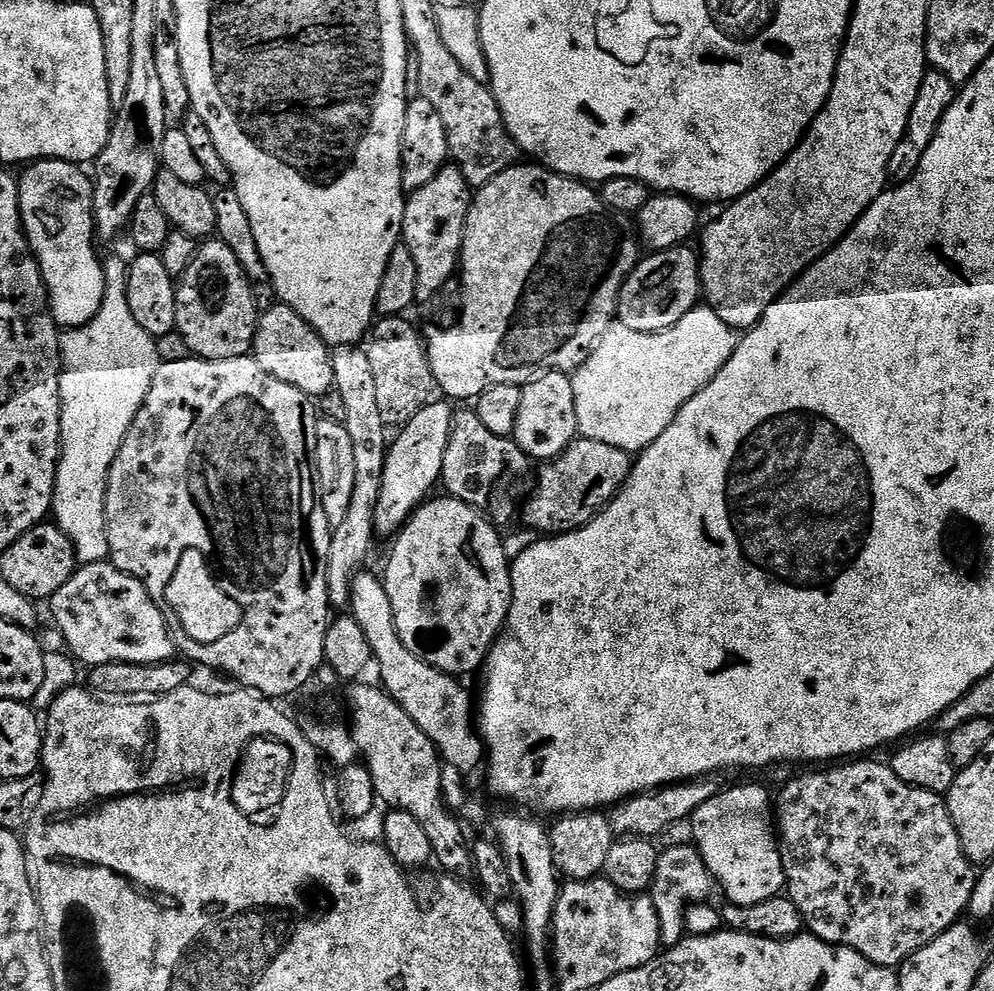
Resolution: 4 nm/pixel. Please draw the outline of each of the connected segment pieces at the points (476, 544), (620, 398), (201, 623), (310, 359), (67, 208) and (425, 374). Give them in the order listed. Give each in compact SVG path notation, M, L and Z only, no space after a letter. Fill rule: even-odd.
M447 494L441 497L441 500L432 498L421 504L412 513L412 519L400 529L382 579L386 594L390 594L396 629L402 642L406 642L406 650L450 676L464 678L467 672L479 673L483 669L488 652L508 621L512 605L512 570L501 533L496 533L499 532L497 525L466 502L453 500Z
M697 303L675 326L664 332L639 332L630 326L615 323L602 338L598 350L572 376L574 386L574 410L578 414L579 435L585 440L606 442L606 446L618 446L629 454L639 454L651 446L674 422L678 410L690 402L712 381L714 374L730 362L738 343L737 329L722 320L707 303Z
M182 552L177 557L172 575L164 584L162 598L156 603L164 620L178 620L184 636L204 650L213 650L214 644L226 640L238 630L238 608L224 594L220 594L206 576L204 562L198 552Z
M279 302L273 303L259 317L251 355L278 382L286 382L302 394L313 398L324 396L335 389L334 366L330 345L298 315L294 309Z
M37 160L23 169L24 177L18 180L20 190L20 223L24 225L24 236L36 261L40 264L40 273L48 291L48 306L52 316L61 329L86 326L102 310L102 298L106 294L106 278L102 256L96 253L98 237L96 223L92 217L92 185L83 167L67 164L65 160Z
M398 315L377 319L366 344L370 366L374 370L374 383L378 389L378 410L382 414L382 422L389 426L408 424L410 418L418 414L418 410L426 410L426 406L438 400L425 337L420 337L419 330L404 319L408 318Z

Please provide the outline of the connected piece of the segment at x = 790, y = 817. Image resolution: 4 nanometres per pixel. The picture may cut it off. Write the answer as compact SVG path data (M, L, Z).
M856 758L851 762L841 763L839 766L828 766L825 772L812 772L816 770L808 770L805 776L796 776L784 789L780 792L780 797L777 795L774 800L774 813L775 813L775 827L778 829L779 846L782 858L782 866L785 870L785 882L786 882L786 895L789 900L794 902L794 906L798 906L798 912L802 914L804 919L805 929L811 935L816 936L820 940L825 940L827 944L835 944L841 948L853 948L858 954L862 954L870 962L874 962L878 966L883 968L891 968L893 970L899 969L900 965L904 963L907 956L912 956L918 950L922 950L922 946L926 946L930 942L934 942L934 938L938 938L946 930L950 930L955 924L961 923L962 917L967 913L968 903L970 898L974 894L976 889L976 878L978 875L977 869L974 867L972 861L967 860L962 850L962 842L958 836L958 830L954 826L954 822L950 818L948 813L948 805L945 797L939 792L931 792L930 790L922 790L921 788L915 788L910 786L906 782L902 782L894 774L894 770L887 763L879 764L876 760L870 760L874 758Z

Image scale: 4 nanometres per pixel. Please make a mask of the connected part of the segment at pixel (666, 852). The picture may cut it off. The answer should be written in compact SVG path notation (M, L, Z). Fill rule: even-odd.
M695 846L665 847L661 851L650 889L654 910L658 910L661 945L671 946L685 939L684 916L692 905L707 901L712 888L714 890L711 870L707 868L706 862Z

